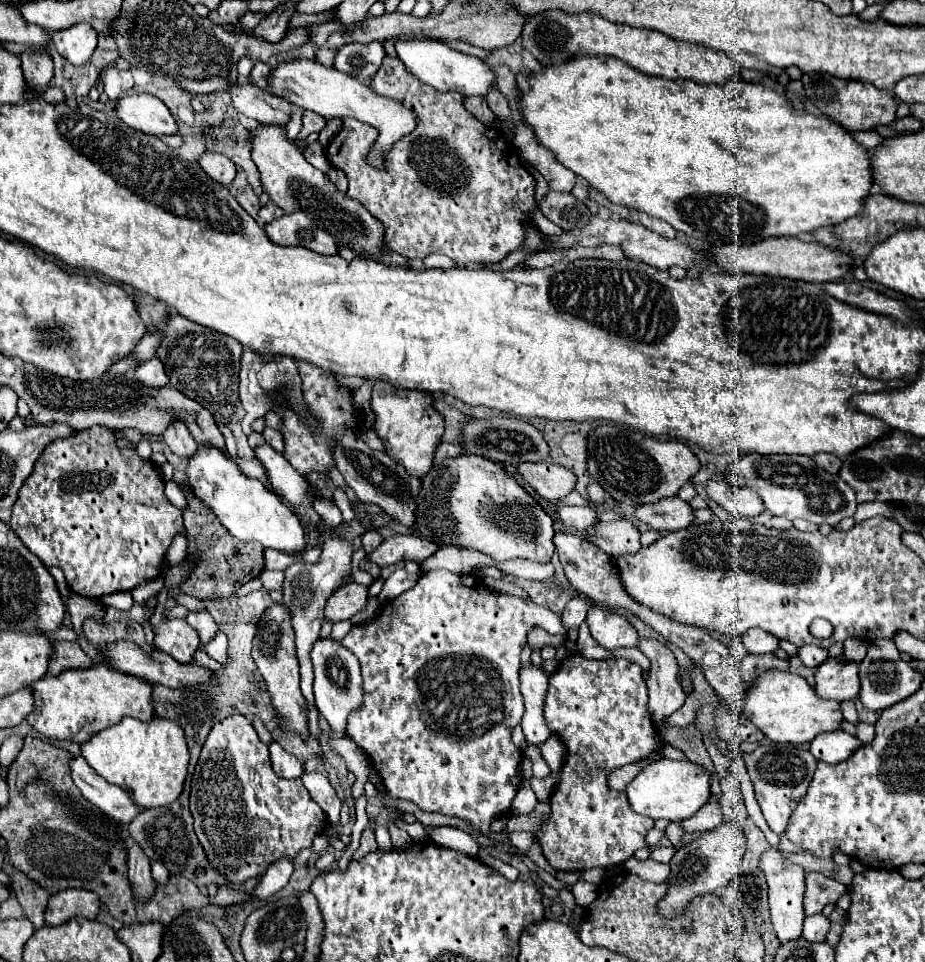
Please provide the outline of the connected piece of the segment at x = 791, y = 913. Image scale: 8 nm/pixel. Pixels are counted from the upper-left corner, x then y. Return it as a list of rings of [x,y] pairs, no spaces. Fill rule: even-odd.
[[[770,848],[764,858],[762,858],[762,870],[768,880],[768,898],[770,898],[770,914],[772,914],[772,924],[778,934],[778,940],[782,944],[790,940],[798,940],[802,936],[802,922],[804,922],[804,912],[802,912],[802,894],[804,894],[804,868],[788,860],[780,850]]]

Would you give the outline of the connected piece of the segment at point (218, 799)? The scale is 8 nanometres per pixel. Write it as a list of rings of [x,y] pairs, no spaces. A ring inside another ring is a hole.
[[[232,714],[216,722],[204,742],[192,776],[190,810],[194,816],[194,830],[202,842],[212,866],[220,868],[230,882],[244,882],[254,876],[262,876],[266,868],[282,856],[294,860],[298,850],[310,848],[312,840],[326,828],[322,808],[310,798],[302,780],[286,780],[276,776],[270,764],[268,746],[260,742],[252,722],[246,716]]]

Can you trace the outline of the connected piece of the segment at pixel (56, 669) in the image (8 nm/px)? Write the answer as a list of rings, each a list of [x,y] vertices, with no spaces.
[[[58,642],[54,646],[54,658],[50,660],[48,666],[48,676],[56,676],[68,668],[88,668],[92,666],[92,660],[86,654],[84,660],[84,652],[76,642]]]

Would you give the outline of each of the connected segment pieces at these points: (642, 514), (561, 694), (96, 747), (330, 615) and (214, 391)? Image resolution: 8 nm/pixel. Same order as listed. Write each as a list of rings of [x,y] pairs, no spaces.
[[[678,496],[662,498],[660,502],[656,502],[652,506],[640,506],[640,508],[636,508],[634,516],[644,526],[660,530],[660,532],[680,530],[684,526],[690,526],[696,520],[692,506],[684,500],[680,500]]]
[[[580,654],[568,656],[558,670],[548,678],[548,692],[544,700],[544,722],[550,732],[556,734],[566,746],[566,762],[560,772],[560,782],[550,794],[550,816],[542,820],[534,840],[540,844],[548,864],[558,870],[584,870],[584,868],[610,868],[626,862],[638,848],[646,846],[646,832],[654,826],[654,820],[636,814],[624,792],[608,786],[608,776],[614,768],[630,762],[638,762],[648,754],[660,750],[660,734],[648,714],[648,688],[644,682],[644,670],[630,660],[590,660]]]
[[[126,716],[118,724],[96,734],[90,742],[84,742],[82,756],[102,778],[124,786],[124,790],[128,790],[142,808],[172,804],[182,792],[190,760],[182,726],[164,716],[152,716],[150,722]]]
[[[352,582],[328,598],[324,608],[324,620],[336,622],[352,618],[366,606],[366,600],[368,600],[368,588]]]
[[[170,314],[168,322],[160,324],[160,330],[164,332],[164,342],[160,344],[156,356],[168,370],[170,386],[210,410],[216,424],[242,420],[244,408],[238,398],[238,372],[244,346],[238,340],[216,330],[208,330],[206,326],[200,326],[180,314]]]

